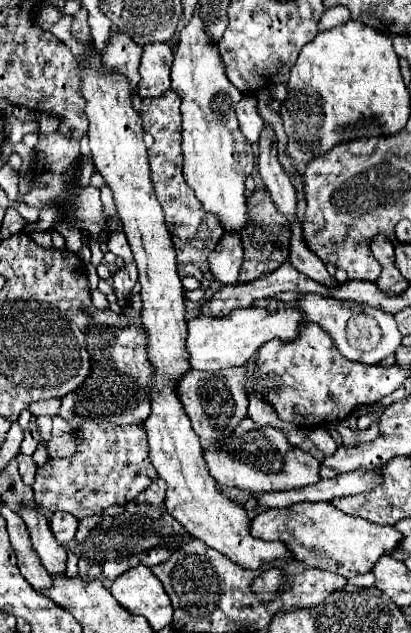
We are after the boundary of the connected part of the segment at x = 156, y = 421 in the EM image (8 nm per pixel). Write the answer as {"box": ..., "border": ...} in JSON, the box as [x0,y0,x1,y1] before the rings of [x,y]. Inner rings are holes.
{"box":[79,48,291,568],"border":[[[89,48],[89,66],[79,64],[83,84],[81,84],[81,94],[87,100],[85,114],[89,118],[89,146],[91,146],[91,160],[95,164],[95,170],[105,178],[107,186],[113,192],[113,200],[119,212],[119,220],[123,224],[123,232],[127,236],[127,242],[131,246],[137,272],[139,272],[139,284],[141,284],[141,300],[143,300],[143,310],[141,310],[141,326],[147,332],[147,356],[153,370],[153,380],[151,380],[151,414],[145,420],[145,430],[149,438],[149,458],[155,470],[159,472],[159,478],[165,480],[167,484],[167,496],[165,496],[165,508],[169,514],[175,516],[175,520],[185,526],[185,530],[193,536],[209,544],[211,548],[219,550],[223,556],[233,560],[235,564],[241,564],[245,568],[259,568],[275,558],[285,558],[291,556],[291,552],[285,548],[285,544],[277,542],[263,542],[259,538],[253,538],[249,532],[249,516],[243,506],[233,502],[223,488],[217,486],[217,482],[209,476],[205,458],[203,458],[203,448],[197,440],[197,434],[191,428],[189,416],[185,416],[183,404],[177,394],[177,382],[189,372],[189,352],[185,346],[187,340],[187,320],[185,320],[185,302],[183,302],[183,286],[181,278],[177,274],[177,258],[175,258],[175,248],[171,242],[171,232],[165,224],[165,214],[163,208],[155,196],[153,184],[151,184],[151,170],[147,162],[147,148],[143,144],[143,126],[139,120],[139,114],[131,106],[131,90],[129,82],[115,72],[105,72],[101,58]]]}

